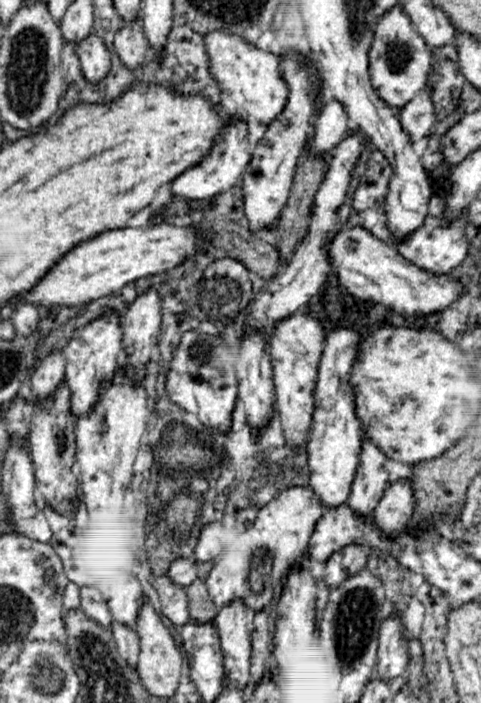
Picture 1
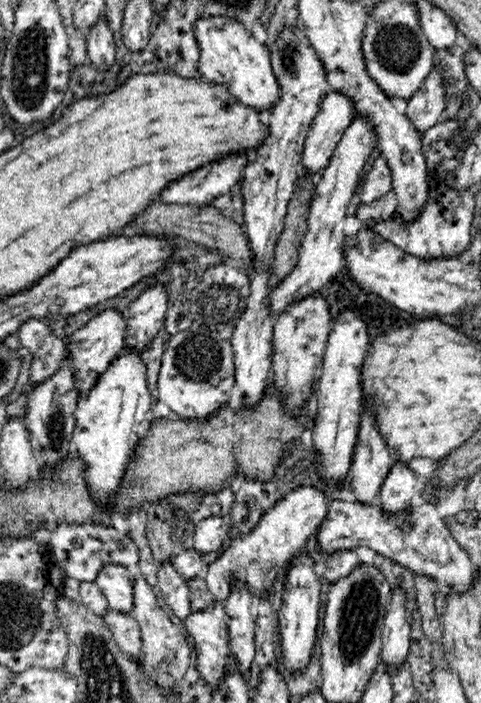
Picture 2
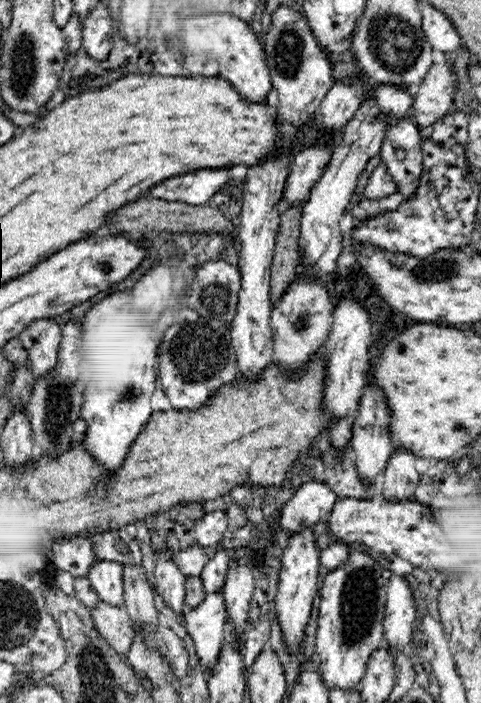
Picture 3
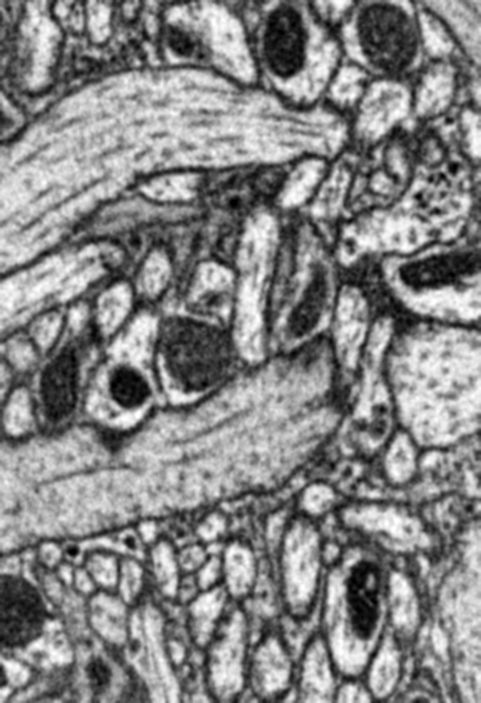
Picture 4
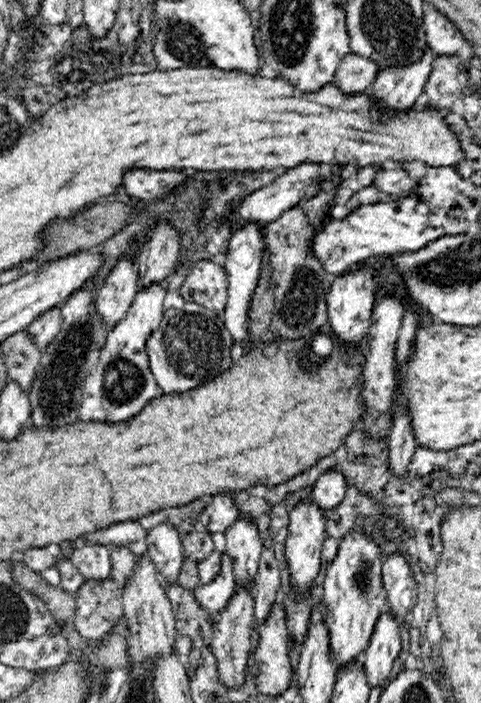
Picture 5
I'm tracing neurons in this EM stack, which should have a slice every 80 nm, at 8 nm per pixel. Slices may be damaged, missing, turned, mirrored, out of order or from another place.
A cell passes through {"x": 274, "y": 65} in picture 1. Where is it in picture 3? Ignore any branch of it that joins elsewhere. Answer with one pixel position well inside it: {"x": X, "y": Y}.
{"x": 220, "y": 45}

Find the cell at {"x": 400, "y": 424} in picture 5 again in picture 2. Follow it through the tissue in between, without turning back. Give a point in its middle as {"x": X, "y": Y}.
{"x": 398, "y": 490}

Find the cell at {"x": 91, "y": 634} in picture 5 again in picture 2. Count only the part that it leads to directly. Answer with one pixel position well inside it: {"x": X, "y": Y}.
{"x": 125, "y": 628}

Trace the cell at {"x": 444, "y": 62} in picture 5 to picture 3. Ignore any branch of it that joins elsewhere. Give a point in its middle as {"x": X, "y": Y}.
{"x": 434, "y": 97}

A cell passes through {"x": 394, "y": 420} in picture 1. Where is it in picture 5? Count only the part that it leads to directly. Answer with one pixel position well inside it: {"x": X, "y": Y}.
{"x": 459, "y": 384}

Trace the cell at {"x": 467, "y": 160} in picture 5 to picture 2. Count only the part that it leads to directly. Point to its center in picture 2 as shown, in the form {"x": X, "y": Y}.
{"x": 444, "y": 230}

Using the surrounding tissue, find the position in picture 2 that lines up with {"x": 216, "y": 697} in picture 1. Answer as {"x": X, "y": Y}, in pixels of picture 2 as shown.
{"x": 220, "y": 696}

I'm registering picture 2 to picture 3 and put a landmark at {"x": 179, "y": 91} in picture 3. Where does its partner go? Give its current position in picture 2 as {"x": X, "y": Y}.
{"x": 181, "y": 87}

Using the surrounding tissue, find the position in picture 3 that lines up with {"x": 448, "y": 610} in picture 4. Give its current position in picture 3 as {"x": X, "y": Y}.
{"x": 447, "y": 603}

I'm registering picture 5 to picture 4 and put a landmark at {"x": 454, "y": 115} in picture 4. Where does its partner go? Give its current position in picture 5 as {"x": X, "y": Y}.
{"x": 459, "y": 112}

